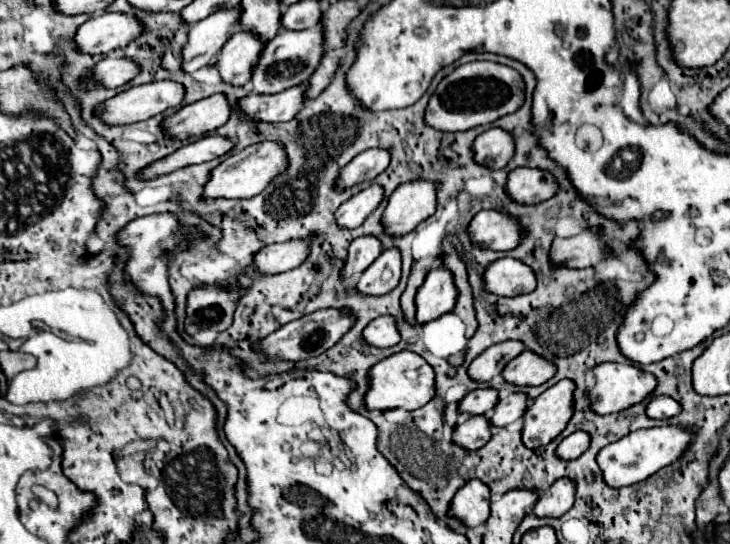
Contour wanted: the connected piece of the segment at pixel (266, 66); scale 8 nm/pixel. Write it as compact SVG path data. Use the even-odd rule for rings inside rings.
M314 26L312 30L280 30L272 40L268 40L260 52L260 58L252 70L252 92L254 94L278 94L292 86L298 86L306 82L316 66L320 64L324 54L324 36L320 32L320 26Z

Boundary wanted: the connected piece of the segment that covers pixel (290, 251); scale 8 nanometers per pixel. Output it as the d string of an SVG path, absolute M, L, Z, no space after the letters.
M282 242L270 244L256 252L252 260L252 270L260 274L280 274L292 270L304 262L308 256L308 242Z

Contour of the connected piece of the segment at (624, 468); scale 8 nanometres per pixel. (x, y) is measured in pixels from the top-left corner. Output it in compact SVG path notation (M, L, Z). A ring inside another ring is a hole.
M660 426L660 428L648 428L648 430L634 430L628 436L620 438L618 442L612 442L604 446L596 462L602 470L602 478L610 488L622 488L636 482L646 480L654 472L658 472L664 466L670 466L680 458L680 454L688 448L688 442L692 440L692 434L680 426Z

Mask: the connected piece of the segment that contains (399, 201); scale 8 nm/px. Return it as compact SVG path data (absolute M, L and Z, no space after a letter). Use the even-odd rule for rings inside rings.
M406 182L400 184L388 198L382 214L382 226L388 236L404 236L412 232L422 220L436 210L436 184L434 182Z

